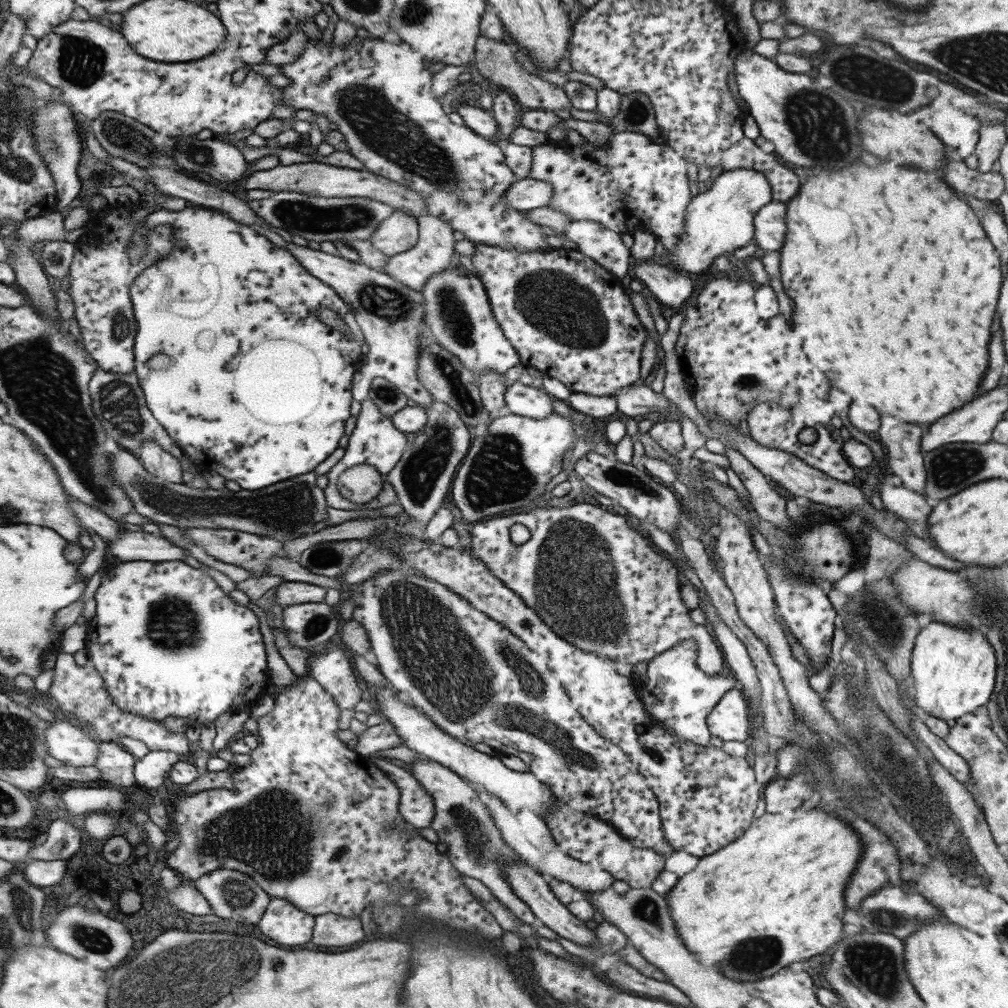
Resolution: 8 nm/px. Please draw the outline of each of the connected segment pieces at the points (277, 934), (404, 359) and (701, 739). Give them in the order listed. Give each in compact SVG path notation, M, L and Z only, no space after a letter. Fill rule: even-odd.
M276 898L257 926L263 935L278 944L299 946L314 938L316 916L307 914L287 898Z
M286 238L287 250L302 262L302 265L317 278L334 287L347 303L354 307L358 323L362 327L369 346L367 366L362 366L354 376L354 400L365 402L370 396L376 378L384 378L396 386L408 399L419 406L432 406L431 395L417 380L418 338L425 334L425 298L421 291L413 290L391 278L383 270L367 266L366 263L333 256L321 250L297 246Z
M689 638L646 662L645 673L638 681L631 679L645 712L652 720L658 721L665 731L671 731L687 742L708 746L710 733L706 724L707 713L723 693L737 688L737 682L728 673L719 676L705 674L696 665L697 657L696 644Z

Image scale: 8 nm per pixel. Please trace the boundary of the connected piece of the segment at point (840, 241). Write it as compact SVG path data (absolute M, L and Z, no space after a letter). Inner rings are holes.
M855 162L853 166L845 166L837 172L819 170L817 176L807 177L805 182L799 185L795 196L786 202L785 234L783 246L778 252L781 286L792 300L792 330L801 338L802 351L812 360L819 374L827 378L832 388L835 387L850 396L849 406L867 406L877 412L879 428L881 414L895 416L903 422L931 424L943 414L957 410L961 404L975 398L977 384L987 368L985 356L989 342L989 326L995 316L995 300L1003 280L998 254L985 238L983 228L979 224L980 219L977 220L973 210L965 202L961 202L941 178L931 172L921 172L909 166L893 166L887 162L877 162L875 166Z

